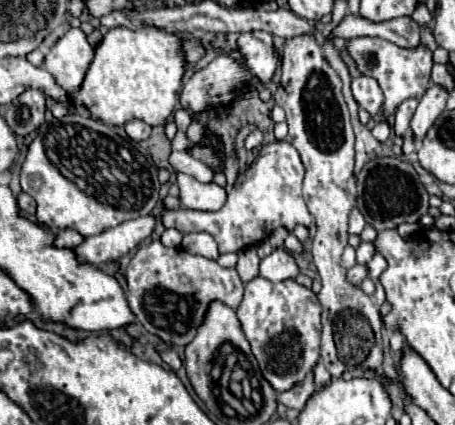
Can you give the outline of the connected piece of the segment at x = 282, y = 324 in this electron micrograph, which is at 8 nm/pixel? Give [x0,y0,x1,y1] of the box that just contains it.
[236,277,322,393]

